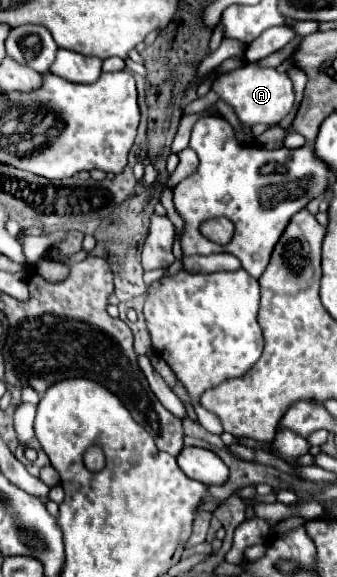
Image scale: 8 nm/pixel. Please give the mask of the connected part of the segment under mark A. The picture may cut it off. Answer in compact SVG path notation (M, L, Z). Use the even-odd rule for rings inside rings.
M245 62L241 68L219 74L213 80L211 90L219 96L219 100L235 110L237 118L245 126L277 124L291 112L295 102L295 90L289 74L279 72L277 68L261 68L257 62Z

